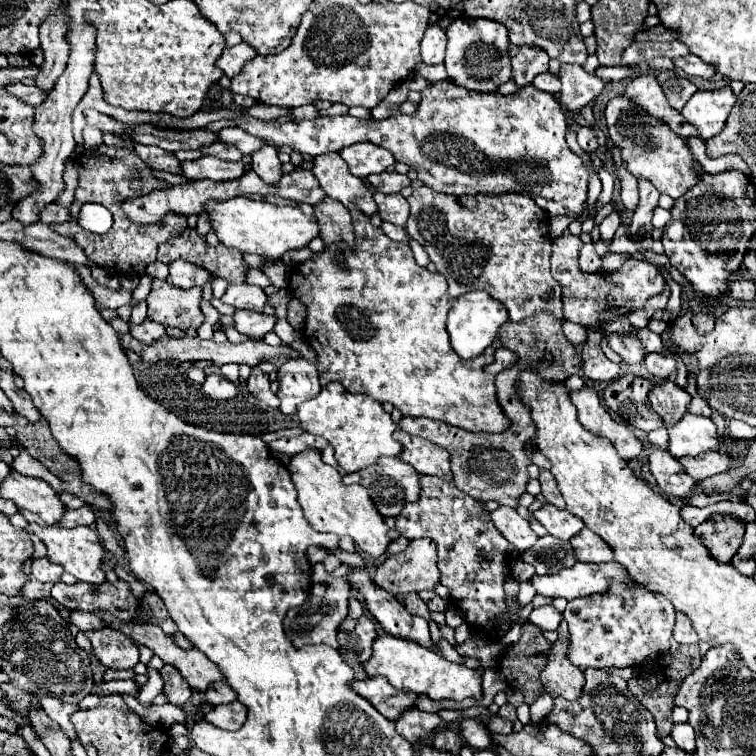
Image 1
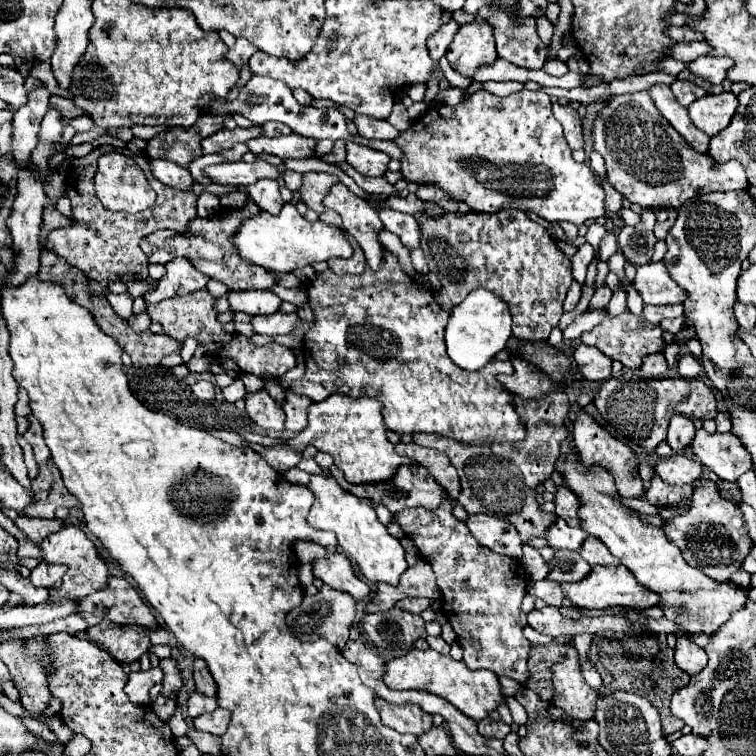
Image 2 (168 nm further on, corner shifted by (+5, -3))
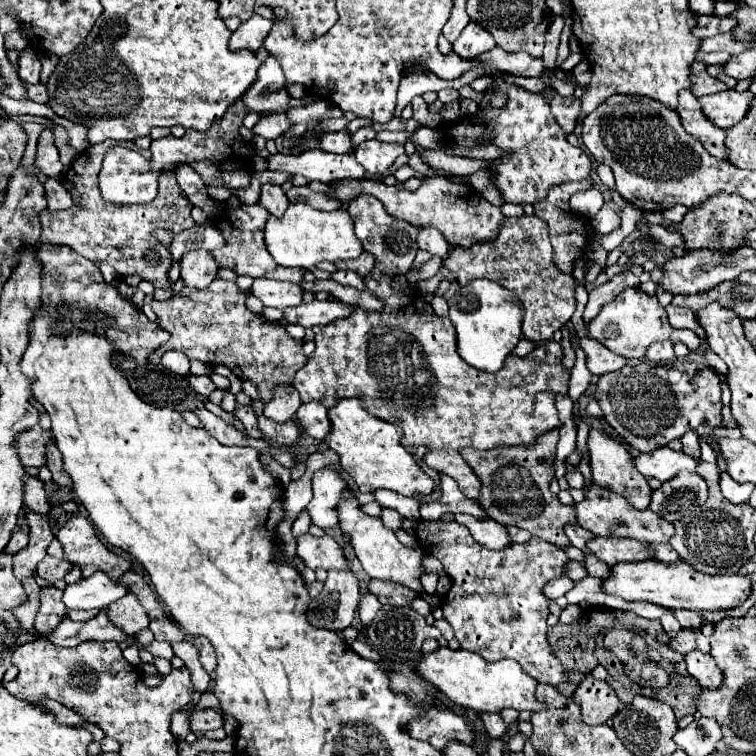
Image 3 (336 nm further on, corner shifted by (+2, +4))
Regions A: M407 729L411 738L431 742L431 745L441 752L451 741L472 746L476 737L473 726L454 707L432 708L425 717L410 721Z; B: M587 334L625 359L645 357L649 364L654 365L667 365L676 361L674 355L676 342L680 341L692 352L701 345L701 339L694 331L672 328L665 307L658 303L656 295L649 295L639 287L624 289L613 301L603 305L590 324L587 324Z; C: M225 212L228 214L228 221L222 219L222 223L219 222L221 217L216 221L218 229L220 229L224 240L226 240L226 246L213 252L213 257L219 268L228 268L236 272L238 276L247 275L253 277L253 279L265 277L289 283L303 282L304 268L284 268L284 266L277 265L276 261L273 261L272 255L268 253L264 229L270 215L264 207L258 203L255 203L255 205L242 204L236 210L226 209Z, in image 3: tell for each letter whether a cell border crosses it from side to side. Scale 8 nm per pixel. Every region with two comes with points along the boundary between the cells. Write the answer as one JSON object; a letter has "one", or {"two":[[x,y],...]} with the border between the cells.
{"A":"one","B":{"two":[[674,342],[668,339],[655,341],[646,350],[645,356]]},"C":"one"}

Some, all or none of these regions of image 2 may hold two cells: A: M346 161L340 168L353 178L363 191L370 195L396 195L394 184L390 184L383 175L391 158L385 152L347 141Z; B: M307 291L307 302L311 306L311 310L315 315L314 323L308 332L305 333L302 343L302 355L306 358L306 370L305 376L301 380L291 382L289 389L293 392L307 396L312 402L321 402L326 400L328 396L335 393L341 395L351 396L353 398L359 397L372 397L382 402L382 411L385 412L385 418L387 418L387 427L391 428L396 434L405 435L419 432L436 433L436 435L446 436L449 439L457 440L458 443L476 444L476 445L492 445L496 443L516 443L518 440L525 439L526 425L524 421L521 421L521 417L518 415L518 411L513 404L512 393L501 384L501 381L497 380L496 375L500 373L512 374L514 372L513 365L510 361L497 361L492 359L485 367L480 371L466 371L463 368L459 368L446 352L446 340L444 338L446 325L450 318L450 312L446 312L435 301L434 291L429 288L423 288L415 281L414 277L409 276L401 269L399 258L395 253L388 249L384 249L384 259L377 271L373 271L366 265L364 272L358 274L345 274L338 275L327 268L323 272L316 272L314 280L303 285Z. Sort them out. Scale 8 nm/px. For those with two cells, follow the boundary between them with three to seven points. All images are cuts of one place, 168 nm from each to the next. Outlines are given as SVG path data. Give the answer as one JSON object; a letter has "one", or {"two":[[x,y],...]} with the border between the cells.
{"A":{"two":[[345,161],[363,175],[382,176]]},"B":"one"}

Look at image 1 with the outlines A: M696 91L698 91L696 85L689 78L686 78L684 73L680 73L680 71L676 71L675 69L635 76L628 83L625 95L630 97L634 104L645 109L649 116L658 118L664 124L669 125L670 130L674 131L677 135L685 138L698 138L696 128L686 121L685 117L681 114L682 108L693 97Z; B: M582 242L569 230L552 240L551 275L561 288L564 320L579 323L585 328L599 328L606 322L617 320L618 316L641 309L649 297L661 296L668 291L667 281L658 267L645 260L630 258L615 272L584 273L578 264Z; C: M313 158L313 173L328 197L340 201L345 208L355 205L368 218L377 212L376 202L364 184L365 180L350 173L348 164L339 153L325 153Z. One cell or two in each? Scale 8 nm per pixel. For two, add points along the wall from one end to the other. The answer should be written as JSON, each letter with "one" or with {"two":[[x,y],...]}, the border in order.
{"A":{"two":[[655,74],[655,79],[664,92],[668,103],[680,111]]},"B":"one","C":"one"}

